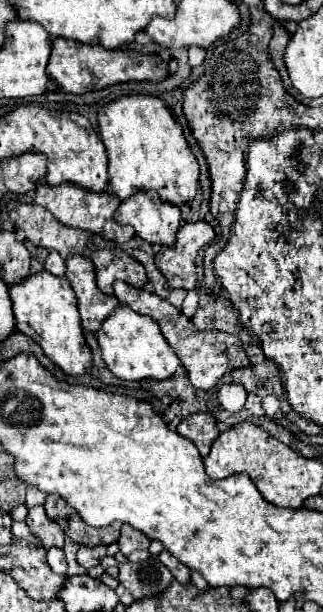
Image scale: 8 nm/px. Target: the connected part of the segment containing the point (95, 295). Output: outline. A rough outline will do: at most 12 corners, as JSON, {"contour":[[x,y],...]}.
{"contour":[[66,260],[66,278],[76,292],[82,328],[96,332],[120,306],[96,286],[92,262]]}

